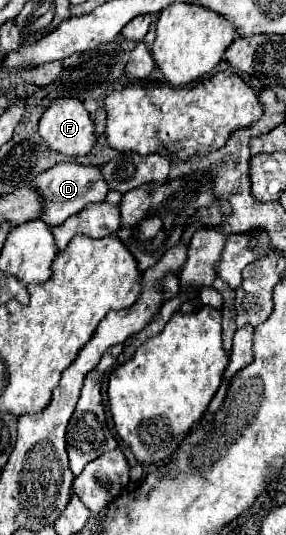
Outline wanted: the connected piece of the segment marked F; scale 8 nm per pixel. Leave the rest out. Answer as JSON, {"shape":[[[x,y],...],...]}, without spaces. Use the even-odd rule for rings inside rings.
{"shape":[[[75,97],[55,99],[39,121],[39,133],[53,151],[71,157],[87,155],[97,143],[95,123]]]}

